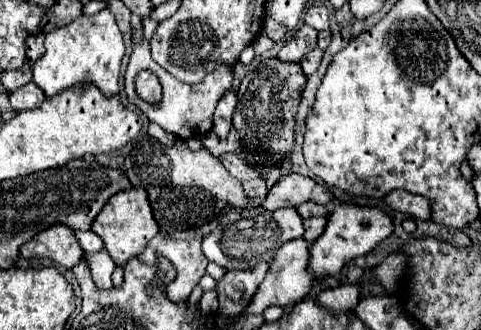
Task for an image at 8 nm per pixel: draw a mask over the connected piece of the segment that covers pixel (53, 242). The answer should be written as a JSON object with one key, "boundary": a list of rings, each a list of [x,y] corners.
{"boundary":[[[53,225],[37,233],[29,243],[21,245],[21,255],[25,259],[47,257],[67,269],[73,269],[81,261],[83,249],[79,247],[77,237],[69,227]]]}

